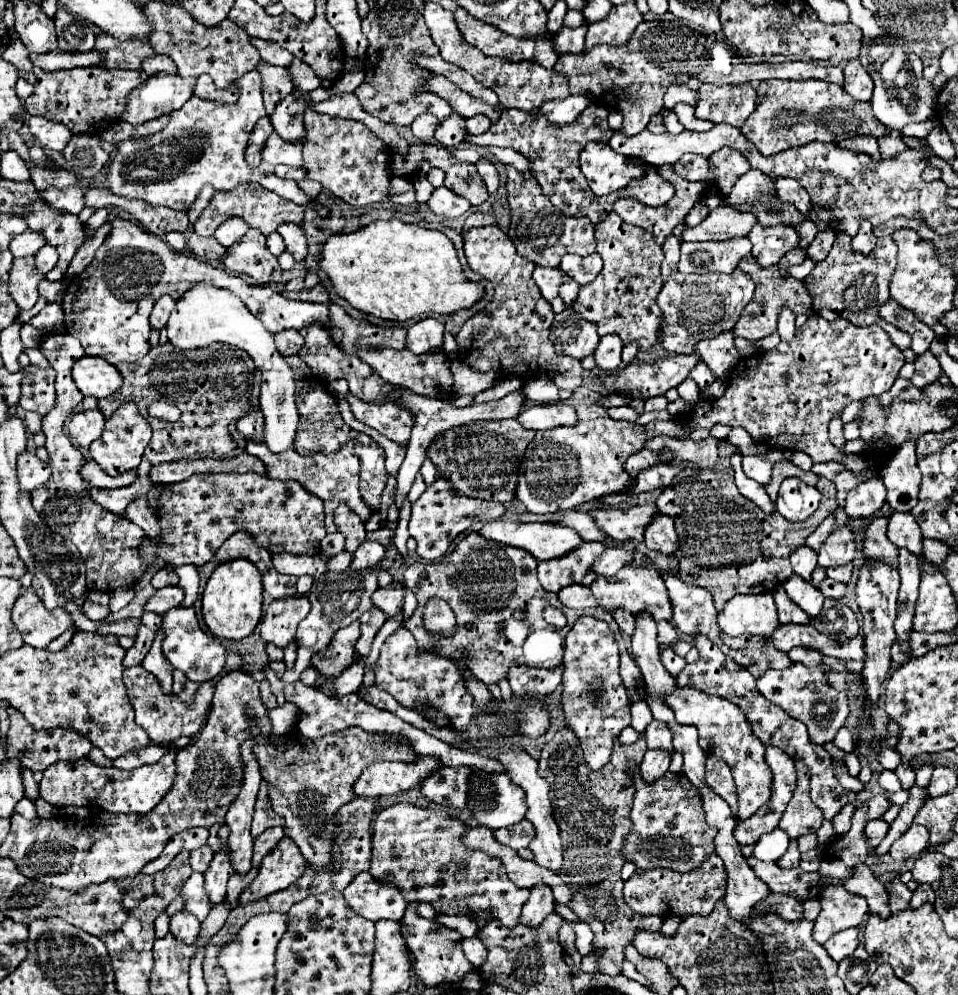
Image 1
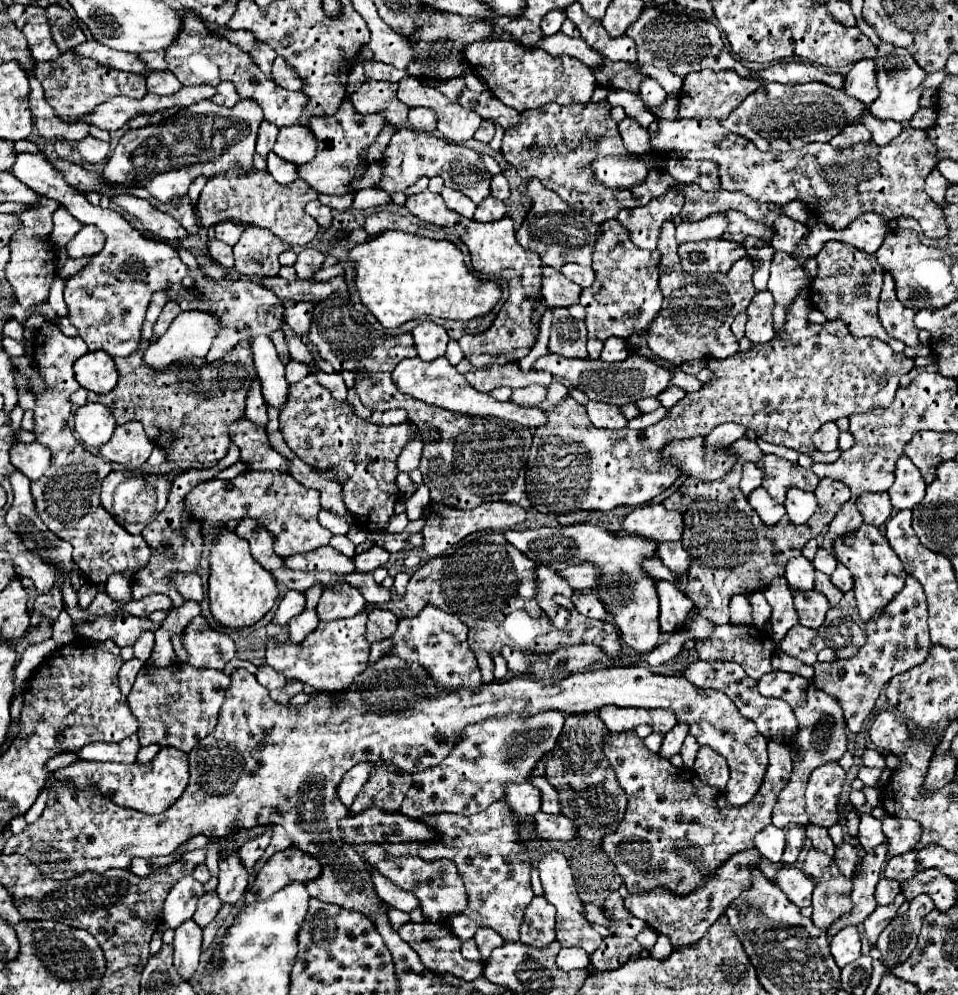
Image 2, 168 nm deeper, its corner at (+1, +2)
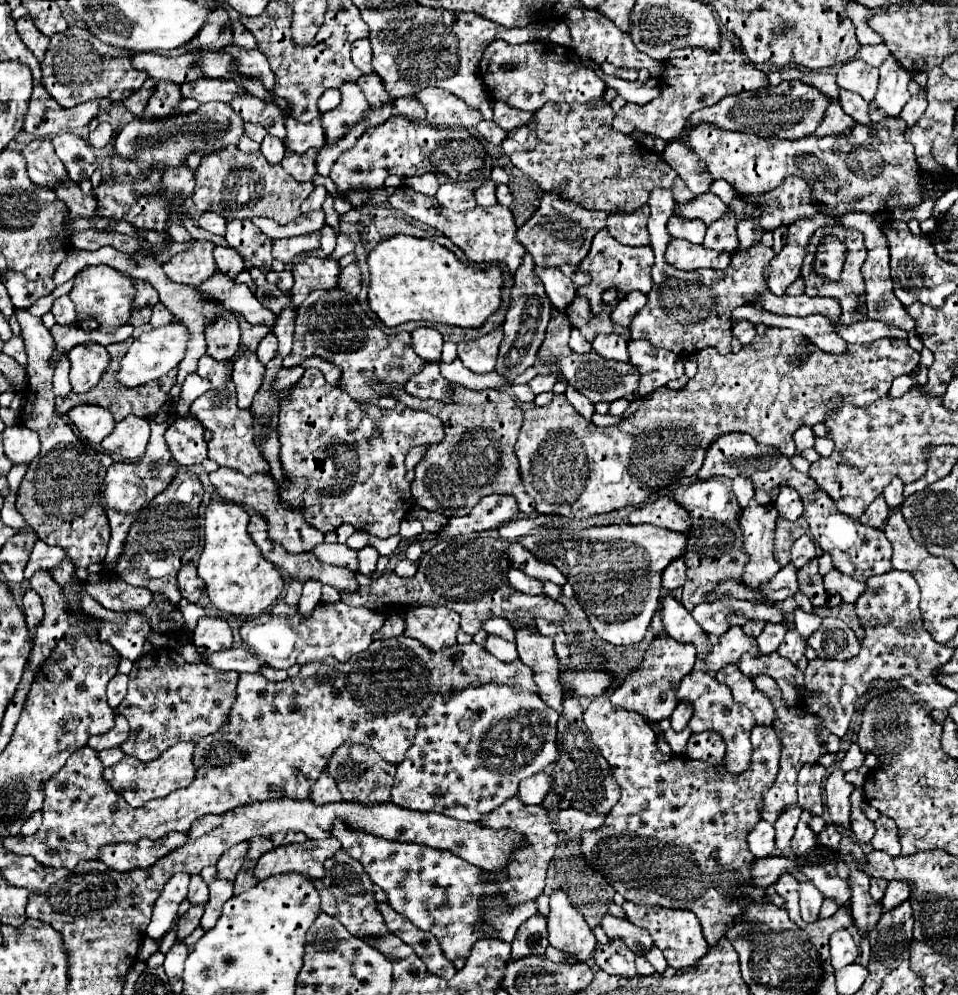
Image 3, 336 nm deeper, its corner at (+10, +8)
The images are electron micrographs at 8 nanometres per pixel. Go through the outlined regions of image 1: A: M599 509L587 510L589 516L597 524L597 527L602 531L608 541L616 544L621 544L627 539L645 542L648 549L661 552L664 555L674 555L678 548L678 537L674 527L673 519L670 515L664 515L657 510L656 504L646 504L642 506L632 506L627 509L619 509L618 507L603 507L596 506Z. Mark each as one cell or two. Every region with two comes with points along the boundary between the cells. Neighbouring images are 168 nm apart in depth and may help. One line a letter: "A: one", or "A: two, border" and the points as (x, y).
A: two, border (656, 509), (643, 529), (643, 540)

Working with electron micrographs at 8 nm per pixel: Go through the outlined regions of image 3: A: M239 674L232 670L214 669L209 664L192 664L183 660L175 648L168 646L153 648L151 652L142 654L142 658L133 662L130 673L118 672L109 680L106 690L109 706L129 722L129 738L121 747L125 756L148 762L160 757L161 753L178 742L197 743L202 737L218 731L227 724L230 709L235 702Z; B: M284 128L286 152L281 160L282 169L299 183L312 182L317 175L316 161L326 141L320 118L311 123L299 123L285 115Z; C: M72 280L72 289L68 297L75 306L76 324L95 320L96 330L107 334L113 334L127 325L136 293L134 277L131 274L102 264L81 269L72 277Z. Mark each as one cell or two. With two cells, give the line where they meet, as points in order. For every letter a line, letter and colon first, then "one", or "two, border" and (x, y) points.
A: two, border (128, 674), (126, 693), (116, 709)
B: two, border (321, 148), (311, 147), (302, 153), (286, 152)
C: one

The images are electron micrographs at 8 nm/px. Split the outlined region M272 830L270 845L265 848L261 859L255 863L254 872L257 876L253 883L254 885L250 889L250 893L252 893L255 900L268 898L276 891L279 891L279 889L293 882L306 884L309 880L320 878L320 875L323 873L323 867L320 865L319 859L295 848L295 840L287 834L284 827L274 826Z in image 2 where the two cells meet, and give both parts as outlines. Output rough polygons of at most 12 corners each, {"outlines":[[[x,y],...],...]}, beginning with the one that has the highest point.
{"outlines":[[[274,826],[270,845],[255,863],[255,873],[278,851],[295,847],[284,827]],[[295,847],[256,873],[250,893],[263,900],[290,883],[320,878],[319,859]]]}

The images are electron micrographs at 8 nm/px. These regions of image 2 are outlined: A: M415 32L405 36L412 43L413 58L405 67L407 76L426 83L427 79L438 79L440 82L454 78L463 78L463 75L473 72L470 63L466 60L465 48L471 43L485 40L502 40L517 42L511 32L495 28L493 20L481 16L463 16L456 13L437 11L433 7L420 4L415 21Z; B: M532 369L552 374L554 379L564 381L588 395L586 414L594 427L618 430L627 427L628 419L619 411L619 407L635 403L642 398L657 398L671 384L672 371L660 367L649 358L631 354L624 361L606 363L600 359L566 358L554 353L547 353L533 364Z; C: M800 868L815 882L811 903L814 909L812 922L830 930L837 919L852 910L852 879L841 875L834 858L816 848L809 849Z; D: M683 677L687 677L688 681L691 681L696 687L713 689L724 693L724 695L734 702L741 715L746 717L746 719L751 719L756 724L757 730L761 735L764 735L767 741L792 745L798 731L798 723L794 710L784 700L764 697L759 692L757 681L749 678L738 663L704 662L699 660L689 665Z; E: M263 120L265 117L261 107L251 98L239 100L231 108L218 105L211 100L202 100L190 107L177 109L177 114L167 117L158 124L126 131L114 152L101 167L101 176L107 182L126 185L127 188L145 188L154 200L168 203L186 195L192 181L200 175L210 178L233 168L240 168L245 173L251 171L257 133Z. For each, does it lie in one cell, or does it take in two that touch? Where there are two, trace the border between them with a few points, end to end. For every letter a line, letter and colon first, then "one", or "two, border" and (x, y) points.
A: one
B: two, border (589, 400), (598, 400), (609, 405), (615, 405), (618, 408)
C: one
D: one
E: one

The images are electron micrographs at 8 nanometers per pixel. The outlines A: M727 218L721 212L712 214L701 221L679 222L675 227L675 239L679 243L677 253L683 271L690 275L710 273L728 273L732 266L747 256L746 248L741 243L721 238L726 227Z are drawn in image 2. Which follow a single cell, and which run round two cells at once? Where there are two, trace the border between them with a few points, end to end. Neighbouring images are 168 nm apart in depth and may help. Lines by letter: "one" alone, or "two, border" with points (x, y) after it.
A: two, border (720, 238), (686, 241), (679, 244)

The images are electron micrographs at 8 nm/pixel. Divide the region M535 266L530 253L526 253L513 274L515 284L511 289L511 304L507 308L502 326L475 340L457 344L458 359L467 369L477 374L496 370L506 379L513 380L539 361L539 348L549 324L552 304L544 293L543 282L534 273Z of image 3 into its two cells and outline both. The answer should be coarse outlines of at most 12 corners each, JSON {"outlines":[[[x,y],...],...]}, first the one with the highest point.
{"outlines":[[[530,253],[513,274],[495,370],[539,361],[552,304]],[[500,327],[457,344],[458,359],[477,374],[494,371]]]}

